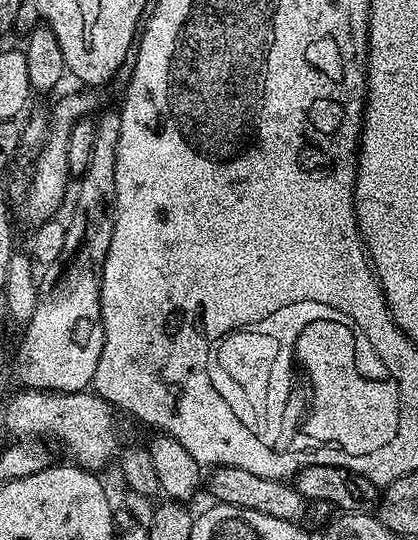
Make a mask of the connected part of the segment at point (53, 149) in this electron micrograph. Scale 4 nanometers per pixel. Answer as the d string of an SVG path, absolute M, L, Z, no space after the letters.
M84 93L88 94L68 94L65 98L58 99L56 107L53 108L52 114L50 113L48 137L44 139L44 145L34 155L36 163L32 166L32 179L28 182L28 199L24 202L24 210L28 213L32 224L47 223L51 219L48 217L64 202L64 193L67 192L68 181L70 181L67 164L68 137L76 122L97 113L96 98L92 95L95 93Z

